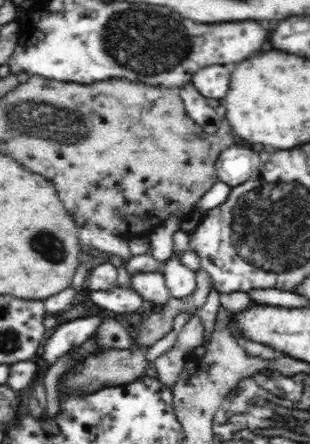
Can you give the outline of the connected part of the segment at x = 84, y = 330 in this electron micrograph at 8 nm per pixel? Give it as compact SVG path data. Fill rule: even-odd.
M82 317L60 325L43 348L42 359L49 366L63 355L68 354L74 347L82 345L92 333L96 333L103 320L100 317Z

